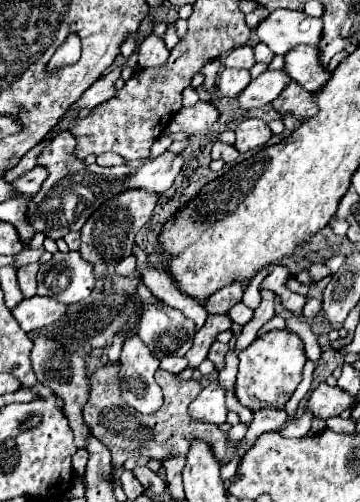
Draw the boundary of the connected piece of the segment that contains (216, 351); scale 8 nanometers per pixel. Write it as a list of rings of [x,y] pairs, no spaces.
[[[215,341],[209,350],[207,358],[212,361],[218,371],[225,365],[225,355],[228,348],[228,344]]]

